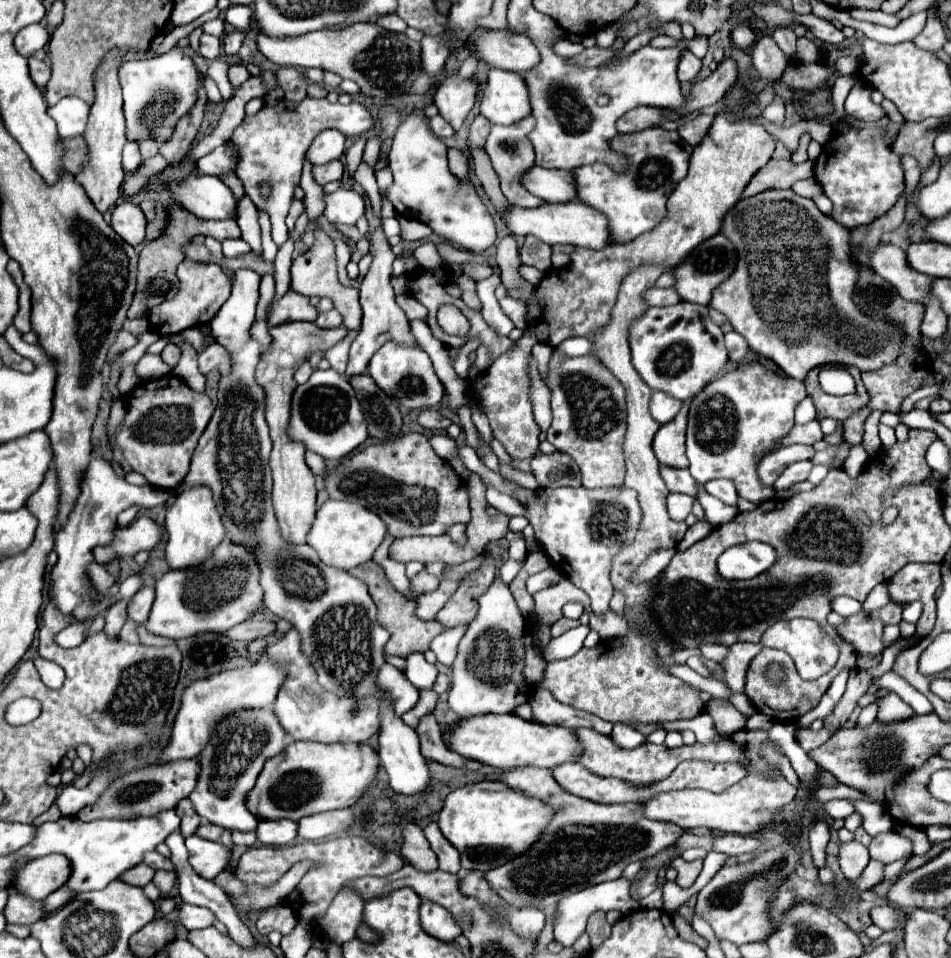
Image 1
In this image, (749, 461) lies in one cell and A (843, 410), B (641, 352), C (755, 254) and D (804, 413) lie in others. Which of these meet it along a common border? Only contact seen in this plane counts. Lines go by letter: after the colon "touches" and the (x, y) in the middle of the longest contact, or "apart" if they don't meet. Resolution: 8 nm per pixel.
A: touches (805, 388)
B: touches (704, 387)
C: touches (792, 377)
D: touches (795, 409)

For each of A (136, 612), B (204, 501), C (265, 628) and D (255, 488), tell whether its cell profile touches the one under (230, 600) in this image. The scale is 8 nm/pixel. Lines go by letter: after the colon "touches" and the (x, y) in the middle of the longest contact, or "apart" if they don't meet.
A: touches (152, 605)
B: touches (201, 561)
C: touches (240, 623)
D: touches (256, 561)

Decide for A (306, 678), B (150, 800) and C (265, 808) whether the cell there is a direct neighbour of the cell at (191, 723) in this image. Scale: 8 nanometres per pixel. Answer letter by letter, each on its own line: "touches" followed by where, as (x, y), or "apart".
A: touches (283, 675)
B: touches (179, 759)
C: apart

